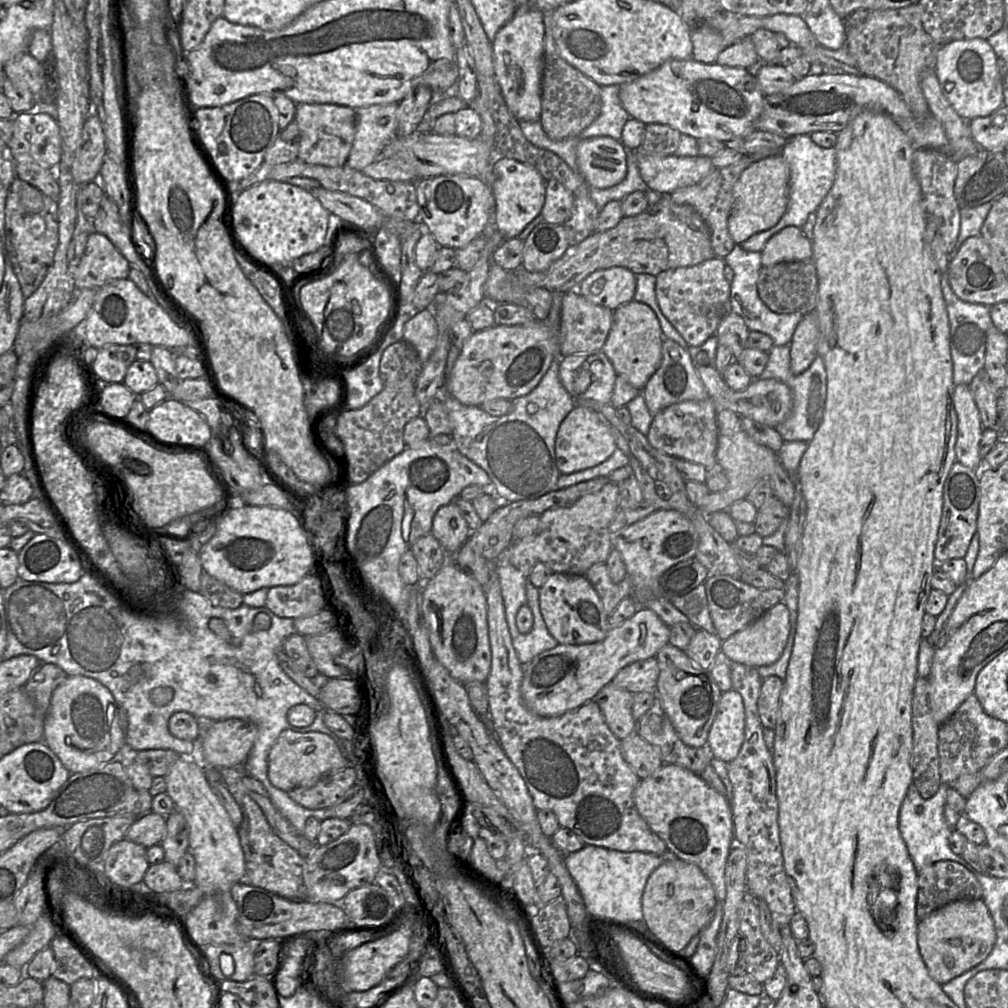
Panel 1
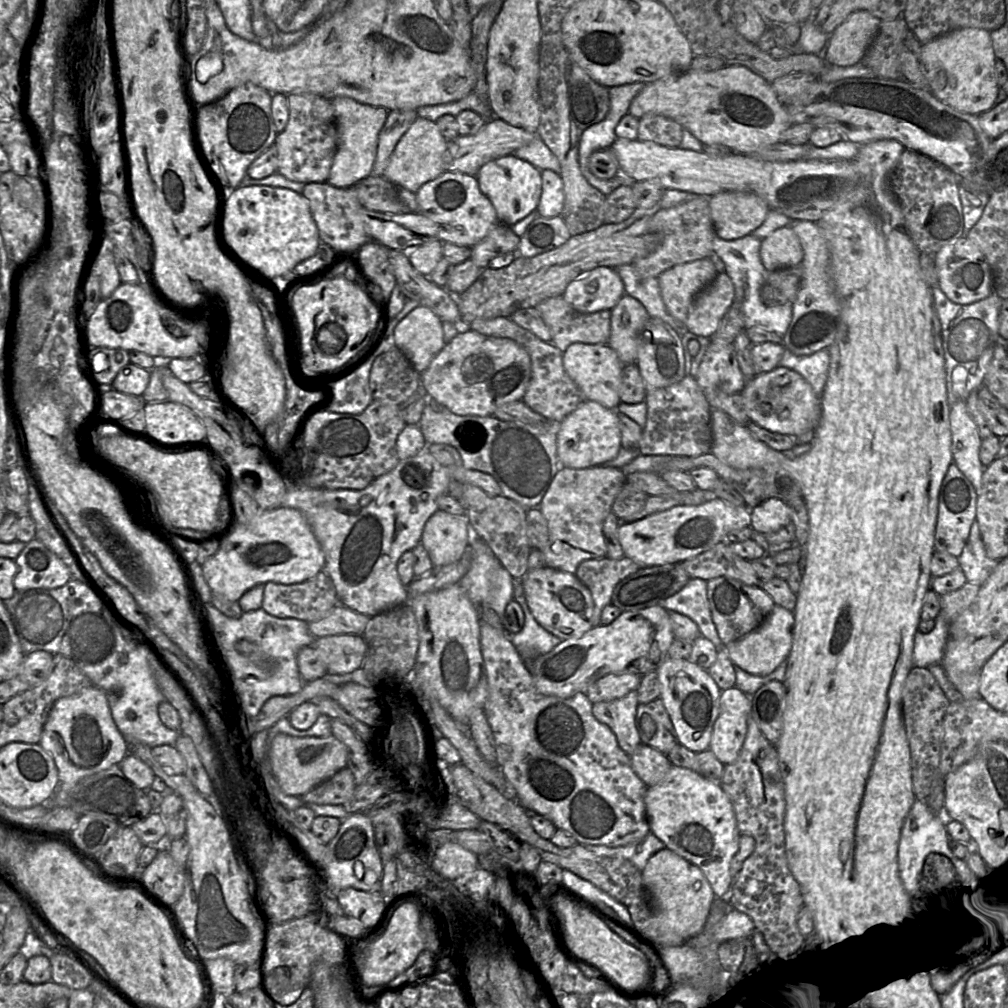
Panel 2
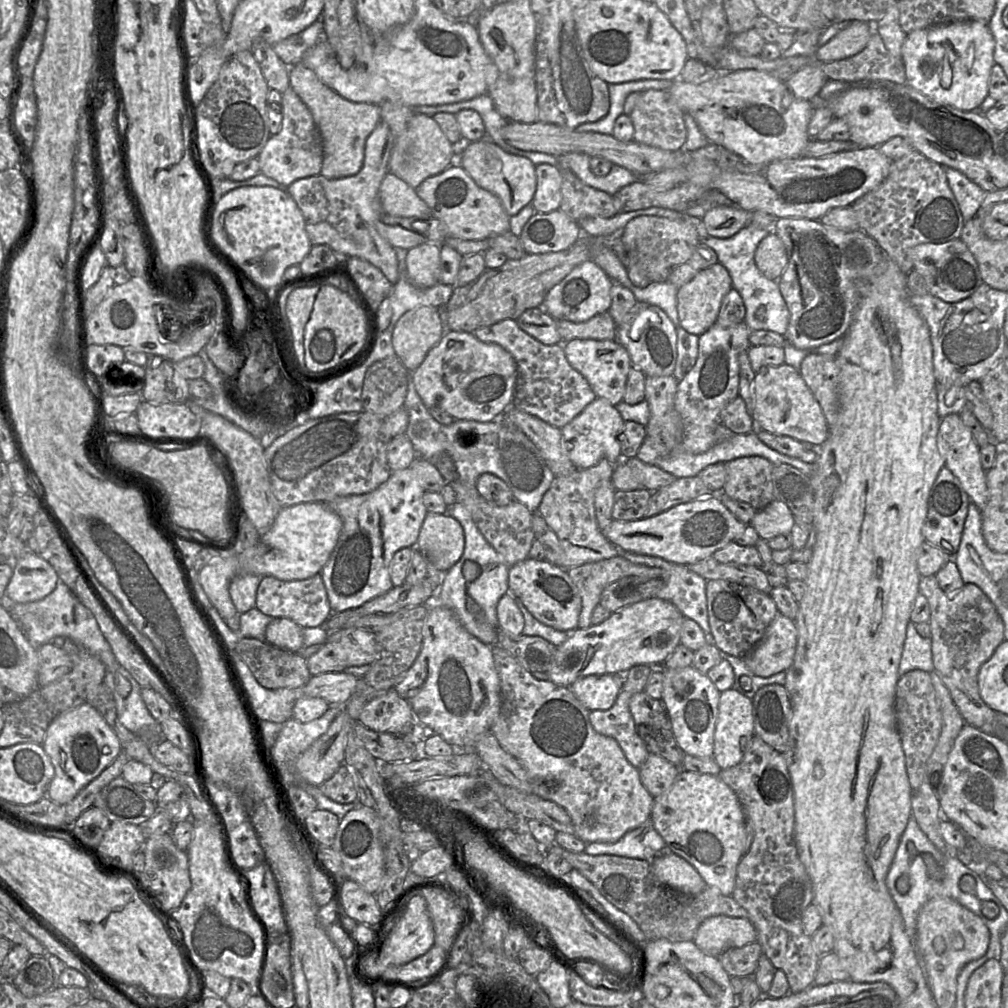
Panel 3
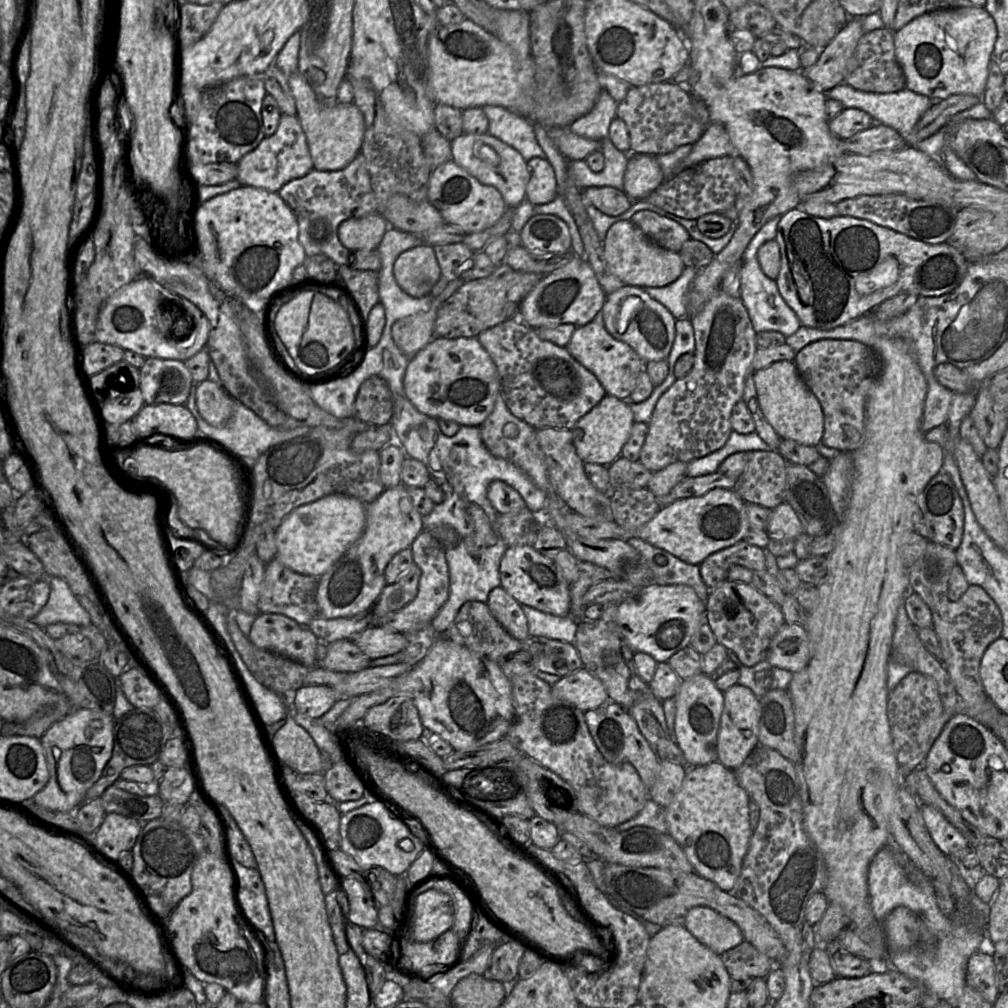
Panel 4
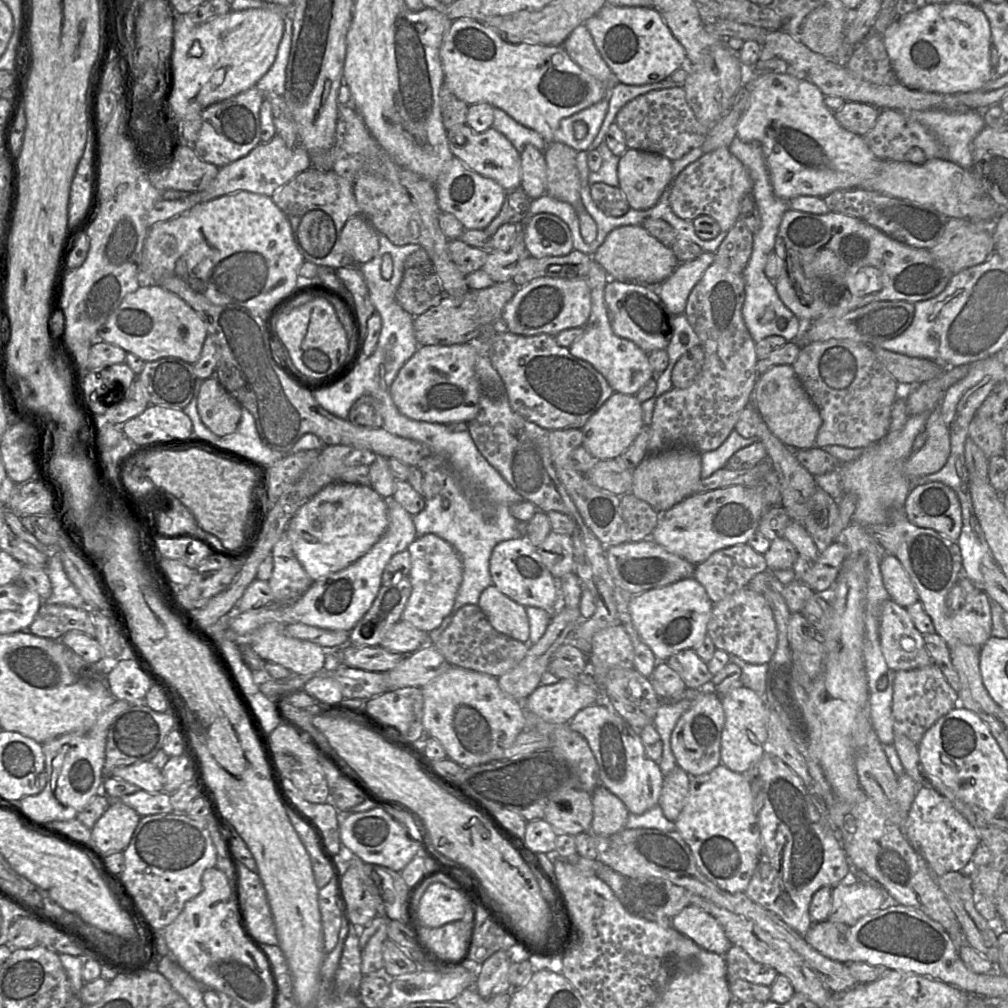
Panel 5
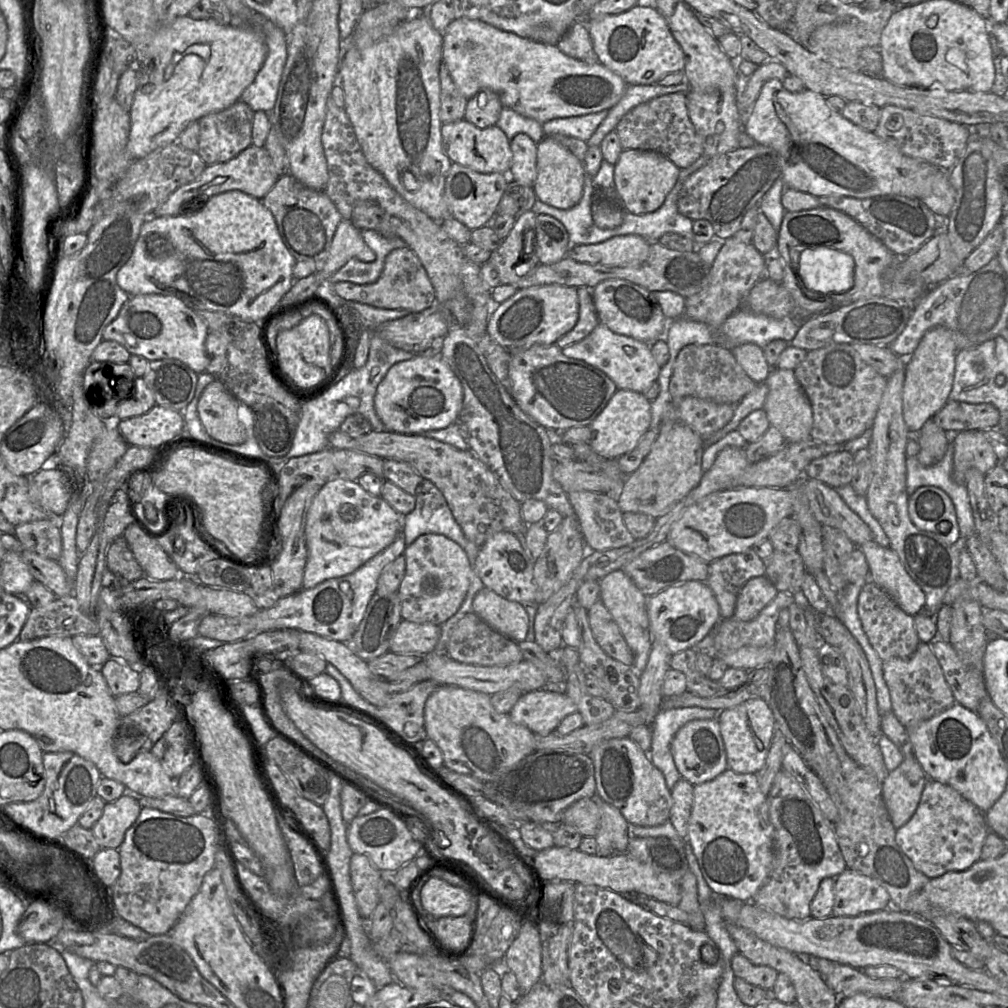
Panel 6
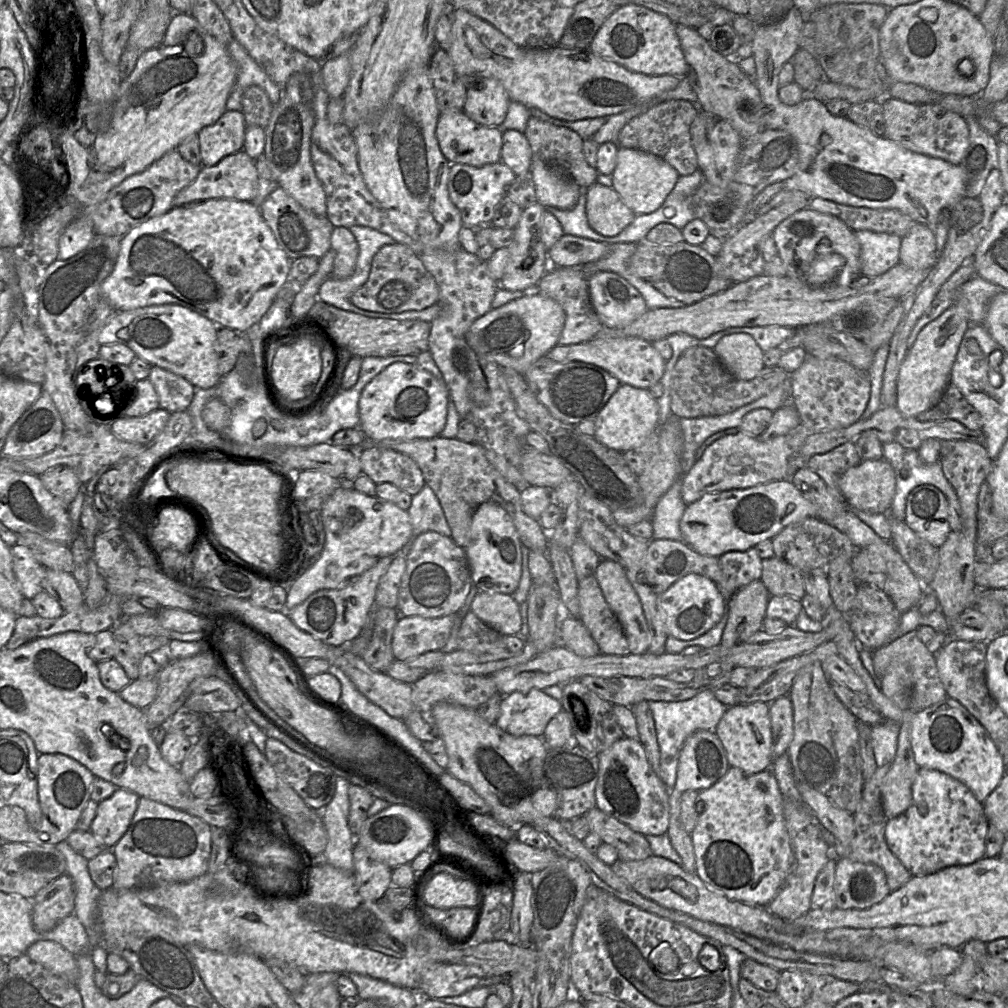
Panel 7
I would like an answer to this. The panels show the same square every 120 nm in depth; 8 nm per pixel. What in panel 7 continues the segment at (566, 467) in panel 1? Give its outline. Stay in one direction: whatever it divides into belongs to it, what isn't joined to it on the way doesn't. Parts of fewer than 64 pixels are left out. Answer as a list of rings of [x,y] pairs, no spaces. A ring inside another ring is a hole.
[[[620,384],[617,390],[595,417],[594,438],[608,448],[624,453],[636,448],[658,430],[659,408],[648,389]]]

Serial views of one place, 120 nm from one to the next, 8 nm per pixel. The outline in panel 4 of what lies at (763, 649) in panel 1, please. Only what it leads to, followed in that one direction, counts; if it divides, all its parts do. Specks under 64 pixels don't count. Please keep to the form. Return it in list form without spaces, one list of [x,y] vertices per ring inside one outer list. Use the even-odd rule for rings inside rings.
[[[784,623],[773,637],[765,660],[791,673],[802,670],[810,660],[810,643],[804,626]]]

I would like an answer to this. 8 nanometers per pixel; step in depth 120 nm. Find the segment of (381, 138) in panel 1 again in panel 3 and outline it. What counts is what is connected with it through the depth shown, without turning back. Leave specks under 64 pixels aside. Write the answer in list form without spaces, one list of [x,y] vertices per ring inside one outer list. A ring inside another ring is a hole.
[[[302,63],[289,67],[290,86],[310,110],[322,138],[323,161],[320,174],[328,179],[357,174],[363,165],[366,139],[381,121],[379,105],[343,98]]]

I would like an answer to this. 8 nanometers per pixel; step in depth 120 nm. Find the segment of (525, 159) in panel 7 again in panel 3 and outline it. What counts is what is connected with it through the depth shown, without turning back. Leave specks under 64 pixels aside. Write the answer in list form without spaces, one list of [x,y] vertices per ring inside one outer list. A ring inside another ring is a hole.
[[[539,164],[535,168],[537,186],[532,204],[538,213],[560,209],[562,201],[562,174],[559,166]]]

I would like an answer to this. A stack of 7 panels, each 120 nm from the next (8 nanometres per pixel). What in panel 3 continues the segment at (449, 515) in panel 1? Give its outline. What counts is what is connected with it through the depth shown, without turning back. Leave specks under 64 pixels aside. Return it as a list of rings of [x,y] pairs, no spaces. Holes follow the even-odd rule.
[[[427,513],[420,529],[416,548],[441,573],[449,570],[462,556],[464,530],[453,517]]]

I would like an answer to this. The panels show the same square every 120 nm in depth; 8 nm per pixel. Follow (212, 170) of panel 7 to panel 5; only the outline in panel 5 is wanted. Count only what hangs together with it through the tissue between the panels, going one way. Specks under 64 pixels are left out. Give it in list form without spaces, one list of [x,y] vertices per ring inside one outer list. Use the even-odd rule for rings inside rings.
[[[275,134],[271,141],[259,143],[246,156],[220,167],[217,176],[206,189],[192,192],[180,199],[159,199],[147,214],[148,231],[154,224],[181,215],[199,203],[205,203],[237,191],[248,191],[271,196],[276,189],[311,166],[310,154],[303,146],[299,144],[289,147],[281,136]]]

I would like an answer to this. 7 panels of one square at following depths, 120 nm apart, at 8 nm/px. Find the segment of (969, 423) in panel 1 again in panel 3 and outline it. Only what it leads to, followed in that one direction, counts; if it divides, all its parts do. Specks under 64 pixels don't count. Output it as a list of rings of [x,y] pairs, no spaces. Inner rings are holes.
[[[949,414],[941,419],[937,434],[937,445],[945,460],[945,467],[955,475],[970,500],[982,512],[986,508],[989,500],[986,471],[981,465],[980,448],[971,430],[963,423],[960,414]]]

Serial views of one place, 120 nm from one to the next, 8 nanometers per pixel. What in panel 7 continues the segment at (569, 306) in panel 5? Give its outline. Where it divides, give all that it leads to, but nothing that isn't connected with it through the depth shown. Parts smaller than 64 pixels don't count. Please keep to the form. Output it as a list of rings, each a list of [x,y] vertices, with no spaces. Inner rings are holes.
[[[532,290],[529,295],[510,301],[501,307],[492,308],[476,319],[466,332],[465,340],[480,357],[496,363],[500,368],[512,368],[524,375],[533,363],[558,344],[564,322],[565,313],[561,305],[549,297],[539,294],[536,290]]]

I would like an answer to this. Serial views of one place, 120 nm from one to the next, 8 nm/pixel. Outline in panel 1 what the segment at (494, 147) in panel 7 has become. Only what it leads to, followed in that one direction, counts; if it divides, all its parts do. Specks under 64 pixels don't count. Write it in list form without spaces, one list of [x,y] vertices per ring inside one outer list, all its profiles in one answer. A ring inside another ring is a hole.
[[[500,157],[492,166],[491,190],[495,200],[495,224],[505,238],[517,238],[525,227],[542,211],[546,181],[533,167],[517,160]]]

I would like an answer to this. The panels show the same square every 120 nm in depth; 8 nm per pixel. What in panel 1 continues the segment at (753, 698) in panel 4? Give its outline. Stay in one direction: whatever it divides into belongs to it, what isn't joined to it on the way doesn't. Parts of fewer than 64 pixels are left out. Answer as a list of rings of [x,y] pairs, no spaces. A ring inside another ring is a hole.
[[[734,689],[721,694],[707,746],[713,757],[725,763],[735,759],[745,738],[745,711],[741,695]]]

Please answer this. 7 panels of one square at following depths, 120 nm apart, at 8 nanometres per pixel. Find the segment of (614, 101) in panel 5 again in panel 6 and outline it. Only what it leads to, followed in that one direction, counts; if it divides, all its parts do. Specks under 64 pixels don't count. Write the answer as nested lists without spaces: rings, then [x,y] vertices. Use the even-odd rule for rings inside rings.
[[[683,80],[681,83],[672,86],[662,86],[658,84],[628,85],[624,96],[613,108],[609,110],[606,119],[600,124],[587,142],[588,147],[600,147],[604,137],[611,131],[616,130],[616,127],[623,116],[636,106],[662,95],[676,92],[687,94],[690,90],[691,88],[687,80]]]

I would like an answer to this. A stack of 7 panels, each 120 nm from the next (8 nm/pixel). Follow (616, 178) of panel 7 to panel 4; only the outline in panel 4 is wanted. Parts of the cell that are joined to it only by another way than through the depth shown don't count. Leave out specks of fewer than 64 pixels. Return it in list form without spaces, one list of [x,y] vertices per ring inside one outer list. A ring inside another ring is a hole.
[[[629,153],[623,191],[631,200],[643,200],[664,182],[654,155]]]

